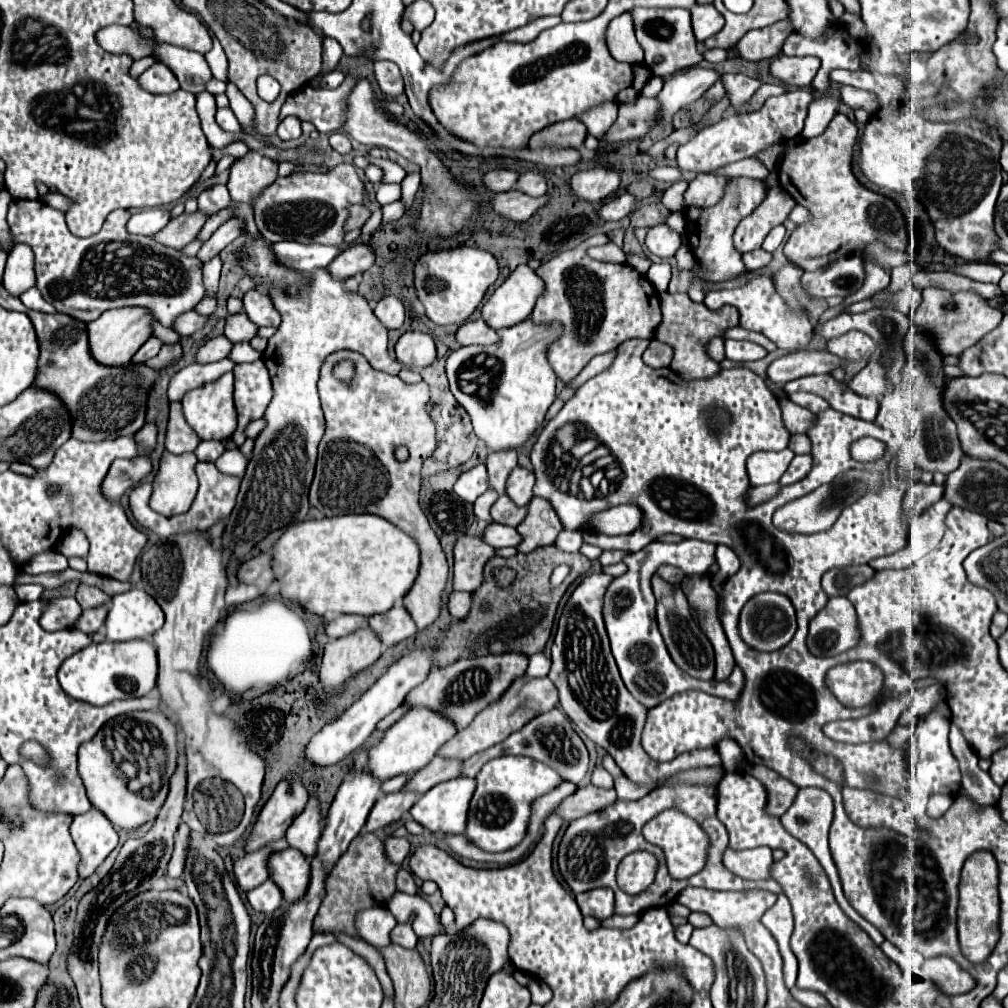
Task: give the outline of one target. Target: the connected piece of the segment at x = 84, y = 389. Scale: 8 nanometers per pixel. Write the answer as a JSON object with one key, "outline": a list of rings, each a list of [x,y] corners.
{"outline":[[[30,311],[36,329],[40,357],[38,371],[32,387],[56,393],[72,417],[72,437],[78,441],[104,441],[120,435],[134,435],[144,425],[146,395],[158,377],[158,371],[146,365],[128,363],[112,369],[96,363],[88,349],[86,323],[62,313],[36,313]]]}

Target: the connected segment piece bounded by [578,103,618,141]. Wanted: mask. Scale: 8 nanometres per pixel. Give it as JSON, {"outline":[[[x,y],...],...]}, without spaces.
{"outline":[[[604,103],[604,105],[598,105],[598,107],[582,113],[578,119],[590,129],[590,135],[594,135],[598,141],[604,141],[606,131],[616,121],[616,113],[618,113],[616,103]]]}

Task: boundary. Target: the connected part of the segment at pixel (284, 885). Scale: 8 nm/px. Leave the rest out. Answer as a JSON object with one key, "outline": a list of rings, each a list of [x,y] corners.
{"outline":[[[292,847],[270,855],[270,879],[282,889],[284,901],[292,903],[306,893],[310,881],[310,861]]]}

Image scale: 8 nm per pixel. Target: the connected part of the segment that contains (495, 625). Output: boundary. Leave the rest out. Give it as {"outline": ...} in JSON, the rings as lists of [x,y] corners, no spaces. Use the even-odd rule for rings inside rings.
{"outline":[[[546,545],[542,549],[536,549],[528,555],[514,555],[508,559],[492,557],[492,561],[484,567],[484,581],[482,587],[472,591],[472,607],[468,615],[456,623],[450,623],[446,633],[440,637],[438,645],[434,647],[434,667],[446,667],[456,663],[458,659],[470,659],[470,657],[482,657],[482,655],[498,655],[498,653],[524,653],[526,657],[538,653],[544,649],[546,641],[550,639],[556,605],[568,585],[580,577],[580,573],[590,571],[590,561],[582,553],[564,553],[556,549],[554,545]],[[568,565],[570,575],[564,579],[564,583],[558,589],[550,589],[550,575],[554,567]],[[494,567],[512,567],[518,571],[516,581],[510,587],[498,587],[492,575]],[[482,601],[490,603],[490,611],[482,611]]]}

